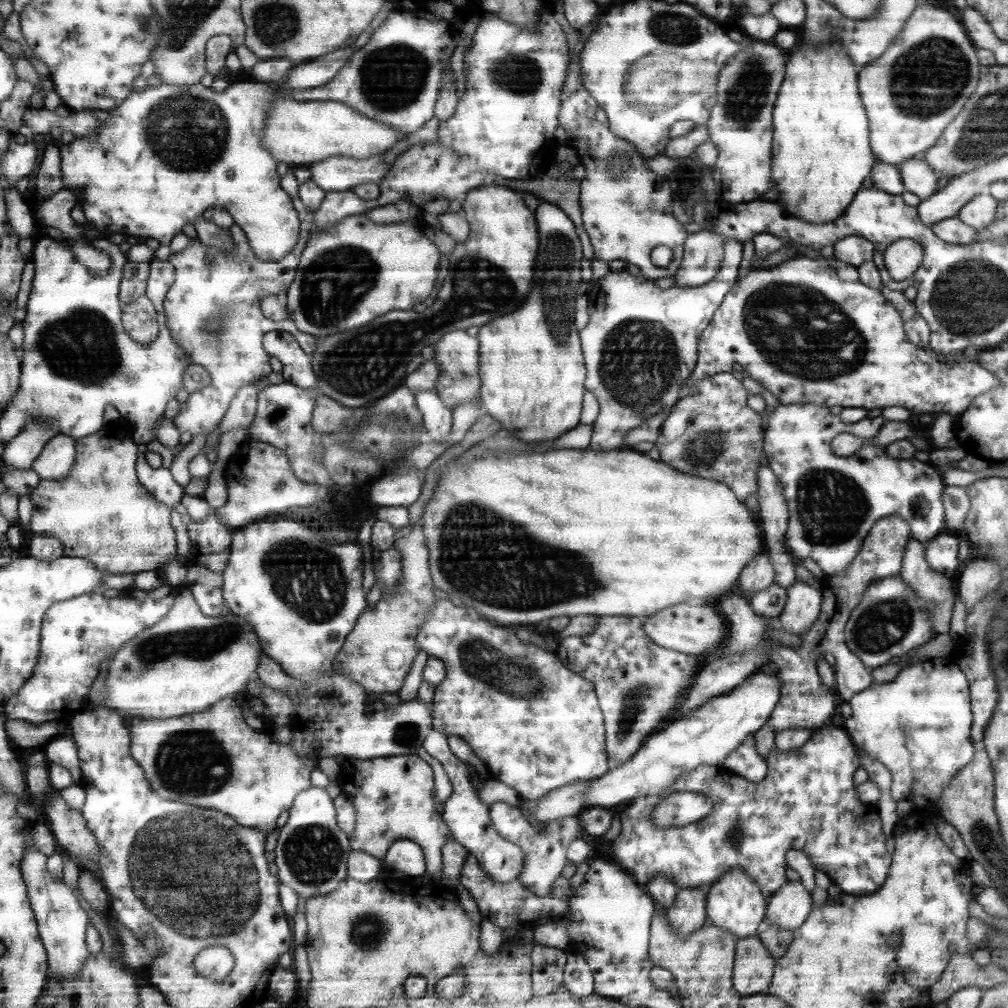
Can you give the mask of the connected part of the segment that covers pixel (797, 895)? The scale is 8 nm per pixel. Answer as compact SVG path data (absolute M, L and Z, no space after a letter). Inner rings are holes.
M788 880L768 900L765 926L796 930L814 910L813 898L802 881Z

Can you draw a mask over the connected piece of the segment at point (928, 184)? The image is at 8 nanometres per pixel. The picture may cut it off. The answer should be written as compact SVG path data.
M923 158L906 160L899 164L899 171L906 192L912 192L921 200L931 197L938 189L936 183L939 180L938 172Z

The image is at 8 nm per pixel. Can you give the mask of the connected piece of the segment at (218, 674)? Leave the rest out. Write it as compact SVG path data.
M184 589L178 593L174 606L170 609L169 614L167 614L165 618L154 624L154 627L151 627L149 630L146 629L146 631L143 631L140 635L134 637L134 640L124 646L115 656L115 659L111 662L110 673L106 680L106 684L108 684L108 699L105 702L105 706L113 709L118 708L118 712L128 716L130 719L132 716L170 718L173 716L184 716L195 712L205 711L207 708L213 707L214 704L221 702L222 699L243 694L247 684L249 684L251 679L257 675L259 662L261 662L263 653L264 650L261 640L258 640L254 628L250 626L250 623L245 618L236 616L232 612L216 617L206 616L201 612L197 601L194 600L193 592L190 589Z

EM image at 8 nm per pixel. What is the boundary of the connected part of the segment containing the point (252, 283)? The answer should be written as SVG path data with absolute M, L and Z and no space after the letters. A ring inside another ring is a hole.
M293 169L280 177L280 184L291 196L301 219L297 246L283 262L274 264L273 261L262 261L249 244L245 231L236 223L228 232L233 242L233 251L229 255L208 248L198 238L193 238L183 251L173 252L168 258L175 268L175 281L163 302L168 327L182 352L192 358L194 364L205 368L211 378L208 386L193 392L187 401L180 403L173 423L182 434L188 430L194 437L216 430L228 414L228 406L240 388L272 372L264 347L264 336L269 332L282 330L289 333L311 358L317 348L318 339L315 336L300 332L297 326L280 326L278 321L266 317L262 310L262 295L284 297L293 284L315 221L315 211L306 208L301 201Z

